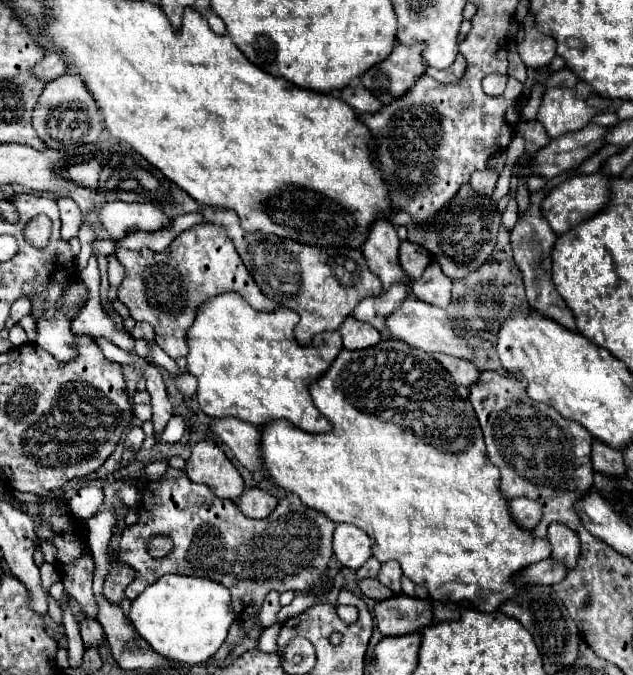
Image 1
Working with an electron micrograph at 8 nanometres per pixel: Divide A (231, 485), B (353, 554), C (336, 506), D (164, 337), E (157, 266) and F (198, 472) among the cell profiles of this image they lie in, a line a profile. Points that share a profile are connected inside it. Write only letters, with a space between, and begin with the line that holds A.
A F
B
C
D E

